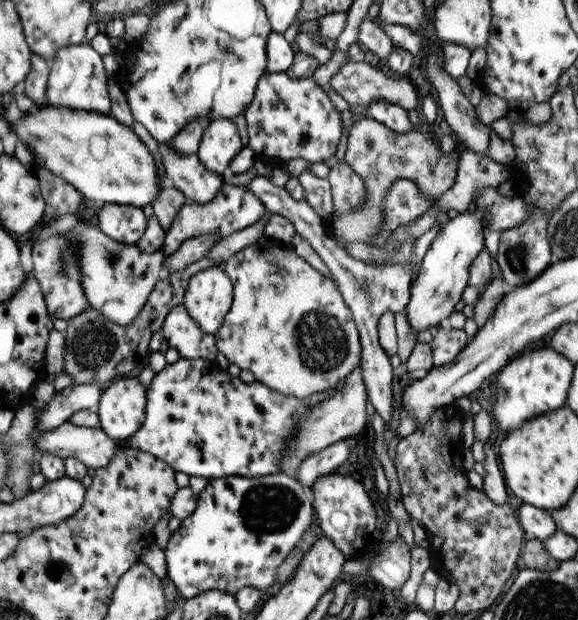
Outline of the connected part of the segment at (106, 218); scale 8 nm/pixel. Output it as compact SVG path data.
M101 204L96 225L107 237L119 243L135 245L143 235L146 221L139 207Z

